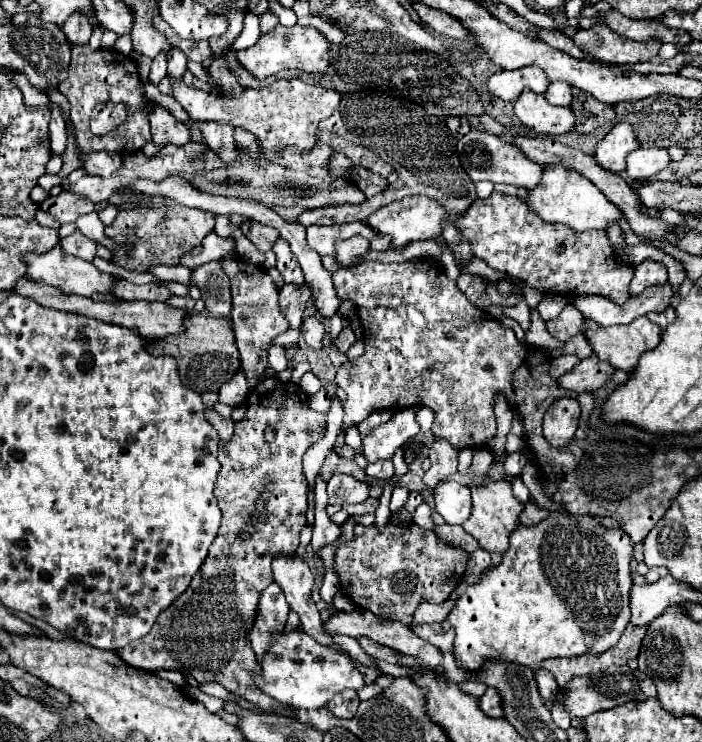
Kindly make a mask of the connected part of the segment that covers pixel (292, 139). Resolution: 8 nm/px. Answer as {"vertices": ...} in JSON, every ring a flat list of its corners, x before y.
{"vertices":[[280,79,264,89,246,89,236,97,212,95,206,91,198,91,182,81,172,81,174,99,190,113,192,121,218,121,232,127,244,127,250,131,260,149,262,157,268,161,276,161,280,151,296,145,300,151,310,151,316,145,316,127,322,119,330,117,332,111,340,105,342,95,338,91,324,89,320,85,306,85,300,79]]}

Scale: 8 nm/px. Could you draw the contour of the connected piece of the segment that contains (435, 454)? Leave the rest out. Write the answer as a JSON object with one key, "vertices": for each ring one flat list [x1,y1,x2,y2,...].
{"vertices":[[434,441,428,457,432,461,432,467,424,473,424,479,422,479,426,487,436,487,438,483,444,481,444,477,456,473,458,453,454,453,454,449,450,449,448,441]]}

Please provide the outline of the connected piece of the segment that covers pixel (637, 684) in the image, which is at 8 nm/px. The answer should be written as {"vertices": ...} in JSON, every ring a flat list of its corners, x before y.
{"vertices":[[612,665,606,671,598,671,588,677,574,677,568,683,566,709,572,717,588,717,590,713,624,705,626,701,646,701,650,697,658,697,658,691,654,687,654,679,648,673,642,673,638,669,632,671,628,669,628,665]]}

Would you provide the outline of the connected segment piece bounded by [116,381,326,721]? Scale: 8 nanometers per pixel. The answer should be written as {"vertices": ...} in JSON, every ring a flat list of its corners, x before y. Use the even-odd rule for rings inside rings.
{"vertices":[[278,381,276,389,266,395,256,395,256,389,252,389,246,407,246,419,238,421,232,439,220,441,218,447,222,467,214,493,222,509,222,525,206,561,190,587,158,615,152,631,134,641,132,649,122,647,116,655,136,669,174,669,192,675,198,683,216,681,254,707,296,721,298,717,288,705,266,697,254,685,258,661,250,647,248,631,254,625,262,589,274,583,274,557,292,557,298,549,308,511,308,483,302,473,302,455,324,437,326,413,308,409,308,397,296,383],[280,409,284,409,282,417],[266,429,274,431,272,443,264,439]]}

